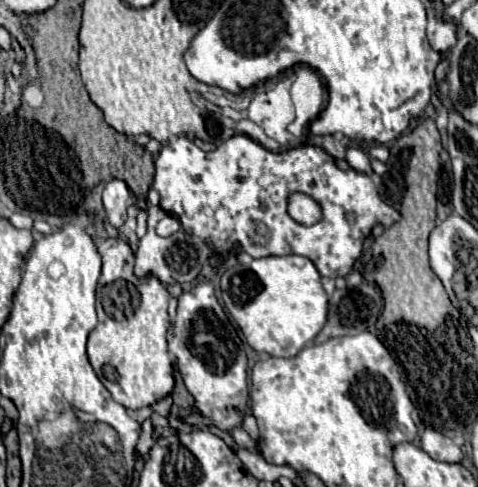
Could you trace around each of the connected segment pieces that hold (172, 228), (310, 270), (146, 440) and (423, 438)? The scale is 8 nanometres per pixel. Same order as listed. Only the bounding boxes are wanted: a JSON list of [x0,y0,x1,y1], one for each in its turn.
[[156,215,180,237],[222,257,328,357],[136,418,156,456],[420,429,462,463]]

